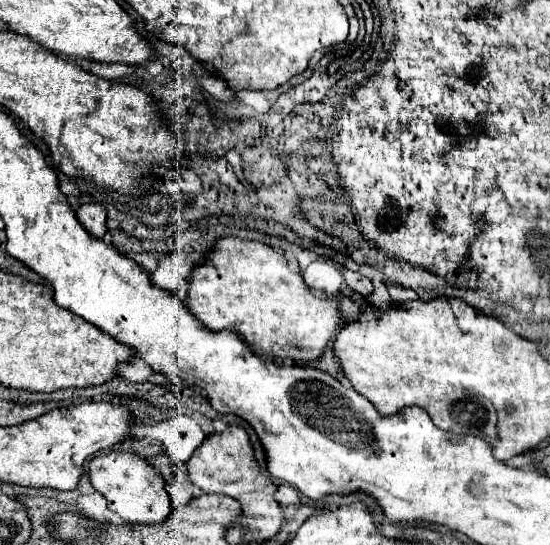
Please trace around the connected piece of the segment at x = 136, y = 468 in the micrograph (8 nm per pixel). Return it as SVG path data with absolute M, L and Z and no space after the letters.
M110 451L96 455L90 461L90 483L106 497L108 509L118 513L126 523L162 523L172 513L170 493L164 487L162 475L136 453Z

